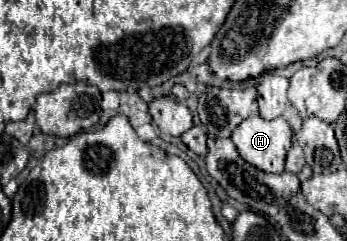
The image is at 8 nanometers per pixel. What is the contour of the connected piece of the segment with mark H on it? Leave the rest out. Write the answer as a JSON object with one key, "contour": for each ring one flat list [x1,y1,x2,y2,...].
{"contour":[[256,115,232,131,232,141,246,163,266,173,282,173,284,157,292,147,292,129,284,117,266,121]]}

